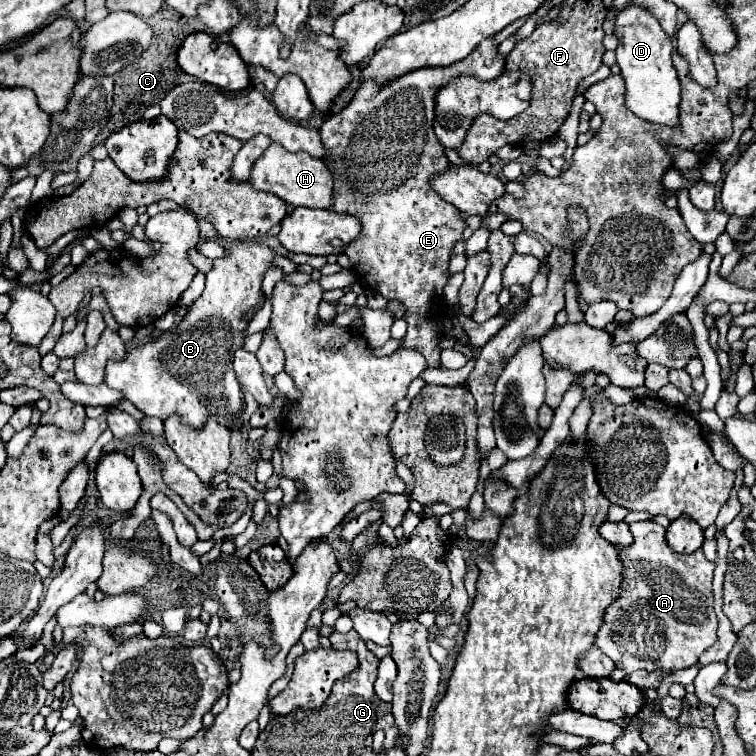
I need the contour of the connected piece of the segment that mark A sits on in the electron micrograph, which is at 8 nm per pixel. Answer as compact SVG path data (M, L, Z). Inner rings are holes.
M634 522L634 524L630 524L630 532L632 532L632 536L634 536L634 542L630 544L630 546L626 546L626 548L622 548L620 550L620 562L622 562L622 566L624 566L624 572L622 572L622 584L620 584L620 598L612 604L612 606L608 606L606 608L606 616L604 616L604 626L600 628L600 632L598 632L598 636L596 636L596 646L608 656L608 658L612 658L612 662L616 664L616 668L618 670L622 670L622 672L634 672L634 670L648 670L648 672L652 672L652 670L656 670L656 668L662 668L662 670L682 670L682 668L688 668L688 666L692 666L692 664L696 664L698 662L698 656L706 650L706 648L710 648L718 640L716 638L716 628L718 628L718 618L716 618L716 614L714 614L714 598L712 598L712 576L714 576L714 566L712 566L712 562L708 562L706 558L704 558L704 554L702 554L702 550L696 550L694 554L690 554L690 556L682 556L682 554L676 554L674 550L670 550L670 546L666 544L666 538L664 538L664 528L660 526L660 524L656 524L656 522ZM630 616L634 616L634 620L638 618L638 616L642 616L642 630L634 630L634 628L640 628L640 626L632 626L632 624L636 624L636 622L630 622Z

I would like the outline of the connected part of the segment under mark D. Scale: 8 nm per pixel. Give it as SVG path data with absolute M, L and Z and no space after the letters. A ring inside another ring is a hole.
M636 4L618 10L614 36L620 42L616 48L616 64L620 66L626 82L626 106L630 106L630 110L646 122L678 126L680 82L672 64L672 38L662 30L650 10Z

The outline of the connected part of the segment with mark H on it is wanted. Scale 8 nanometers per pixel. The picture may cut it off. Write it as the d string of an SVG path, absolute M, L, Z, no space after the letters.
M272 144L252 166L248 184L256 190L276 194L286 204L306 208L330 208L332 204L332 176L322 158L312 158L306 152L288 152L280 144Z

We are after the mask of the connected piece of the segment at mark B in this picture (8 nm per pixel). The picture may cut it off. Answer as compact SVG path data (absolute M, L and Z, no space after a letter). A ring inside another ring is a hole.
M226 242L224 250L226 254L222 258L216 258L212 270L206 274L206 288L202 296L192 304L188 314L176 326L176 332L162 334L156 342L146 342L142 346L132 348L124 356L124 360L120 362L110 360L106 364L104 382L110 388L122 392L124 398L130 400L146 416L156 416L160 420L166 420L170 414L180 414L186 424L200 428L204 426L206 416L216 414L216 418L224 426L232 428L232 420L236 420L238 414L242 412L244 400L242 400L240 384L232 370L232 358L234 358L234 350L242 348L244 344L242 332L248 326L248 322L244 320L244 312L264 302L260 286L262 286L264 272L272 264L276 252L264 246L262 242Z

